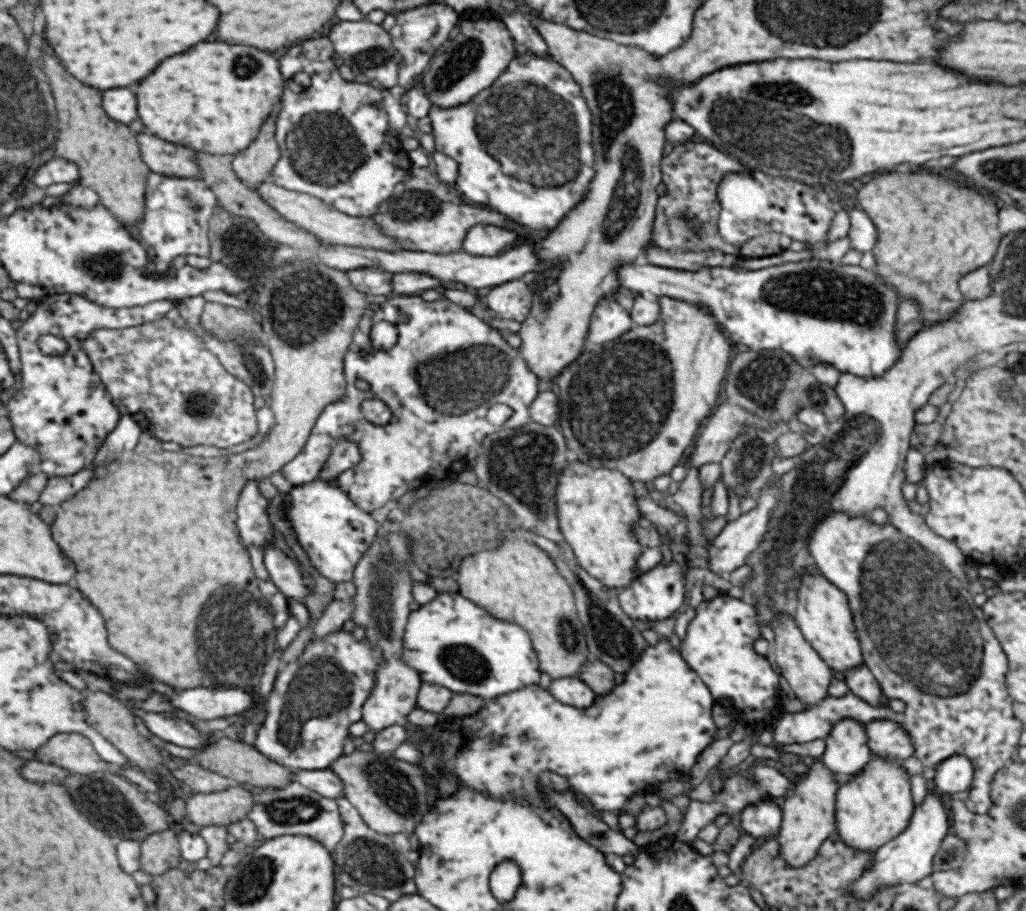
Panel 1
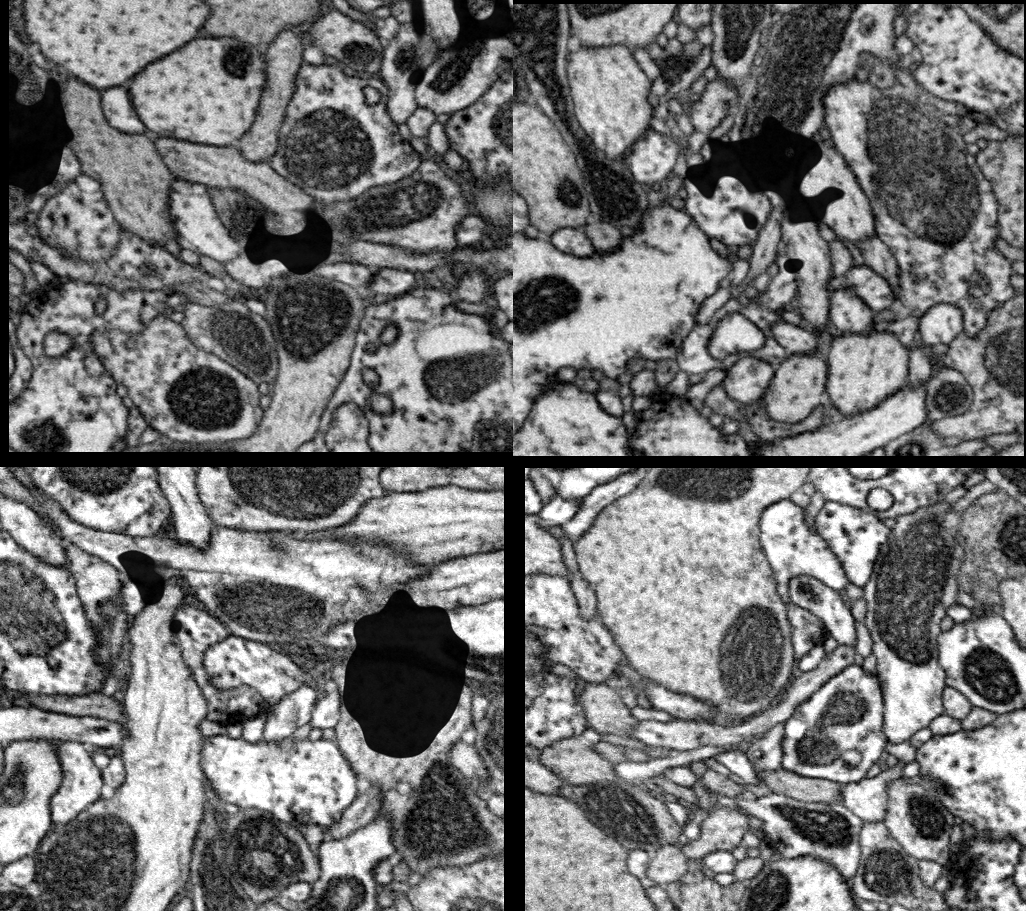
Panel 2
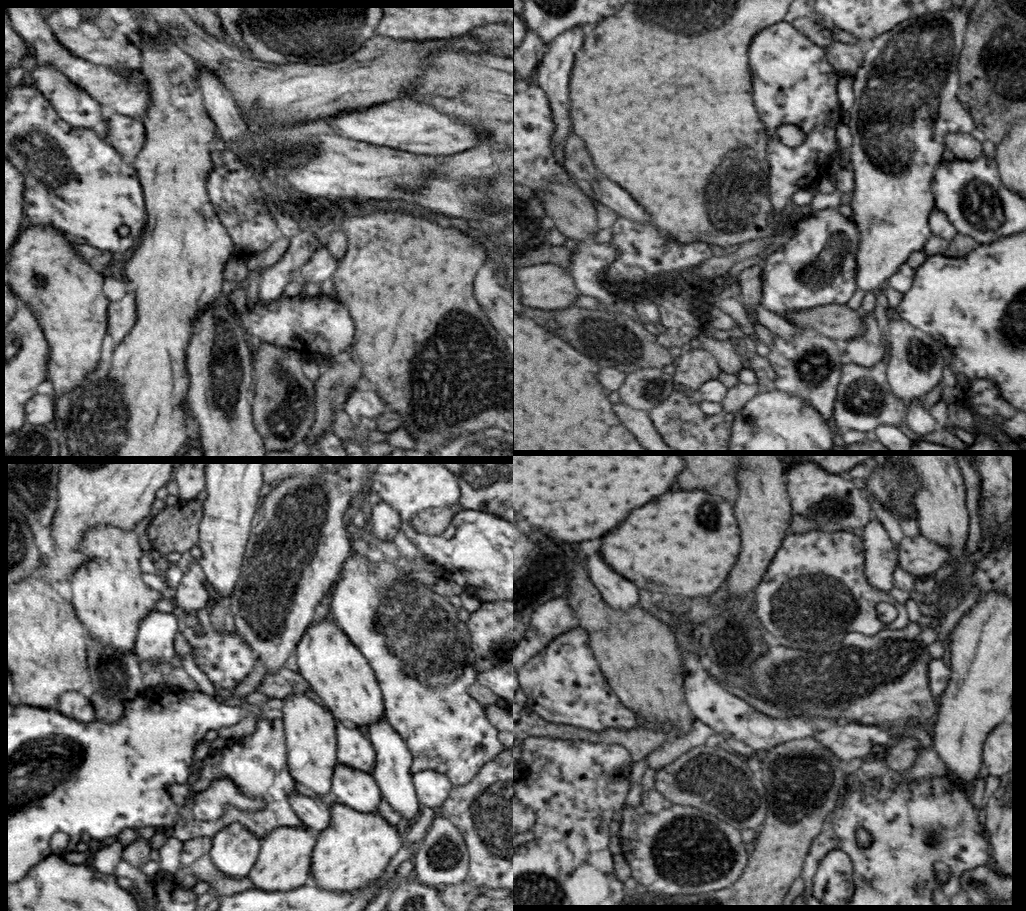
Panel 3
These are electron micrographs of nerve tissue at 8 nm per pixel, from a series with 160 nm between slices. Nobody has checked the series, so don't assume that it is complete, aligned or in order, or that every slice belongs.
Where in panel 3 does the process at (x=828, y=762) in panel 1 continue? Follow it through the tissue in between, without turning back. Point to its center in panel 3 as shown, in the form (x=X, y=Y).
(x=354, y=788)

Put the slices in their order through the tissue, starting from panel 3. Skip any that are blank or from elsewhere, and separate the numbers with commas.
3, 2, 1

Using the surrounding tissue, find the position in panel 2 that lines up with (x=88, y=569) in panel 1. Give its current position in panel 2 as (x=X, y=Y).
(x=612, y=581)

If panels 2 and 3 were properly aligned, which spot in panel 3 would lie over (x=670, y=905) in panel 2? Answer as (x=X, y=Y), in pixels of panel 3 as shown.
(x=659, y=431)

